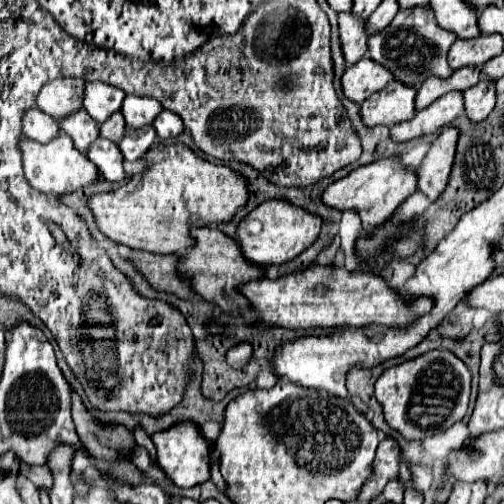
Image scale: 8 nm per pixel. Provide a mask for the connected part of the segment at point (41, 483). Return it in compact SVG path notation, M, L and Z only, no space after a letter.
M21 463L21 473L25 473L29 477L31 483L35 483L37 489L43 489L43 491L51 491L53 487L53 477L51 477L51 471L43 465L43 467L27 467L25 463Z

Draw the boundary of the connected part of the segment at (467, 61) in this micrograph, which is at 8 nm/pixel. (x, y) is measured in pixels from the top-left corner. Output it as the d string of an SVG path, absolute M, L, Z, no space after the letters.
M487 35L487 37L475 37L469 41L455 41L449 49L449 65L451 69L463 69L467 65L483 67L491 57L503 53L503 37L501 35Z

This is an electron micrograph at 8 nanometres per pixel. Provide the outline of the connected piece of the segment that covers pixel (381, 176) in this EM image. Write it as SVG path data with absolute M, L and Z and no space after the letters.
M391 157L391 159L383 159L383 161L375 161L371 165L359 167L355 171L351 171L347 177L335 181L333 185L329 185L325 189L325 193L321 195L321 201L327 207L339 209L339 211L355 209L357 215L361 217L363 233L365 235L371 235L415 191L417 191L417 177L415 177L415 173L405 171L399 165L399 157Z

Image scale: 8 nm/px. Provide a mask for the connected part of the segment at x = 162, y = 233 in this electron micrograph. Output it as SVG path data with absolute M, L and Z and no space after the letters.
M159 143L155 149L149 149L145 155L145 171L133 175L125 185L121 185L115 191L97 193L89 201L89 209L95 217L97 229L111 241L139 249L149 253L173 253L173 255L185 255L193 247L193 239L189 237L191 227L207 227L207 225L219 225L225 221L231 221L235 211L239 211L247 201L247 183L241 175L231 171L223 165L213 165L201 157L197 157L189 147L181 143L163 145Z

